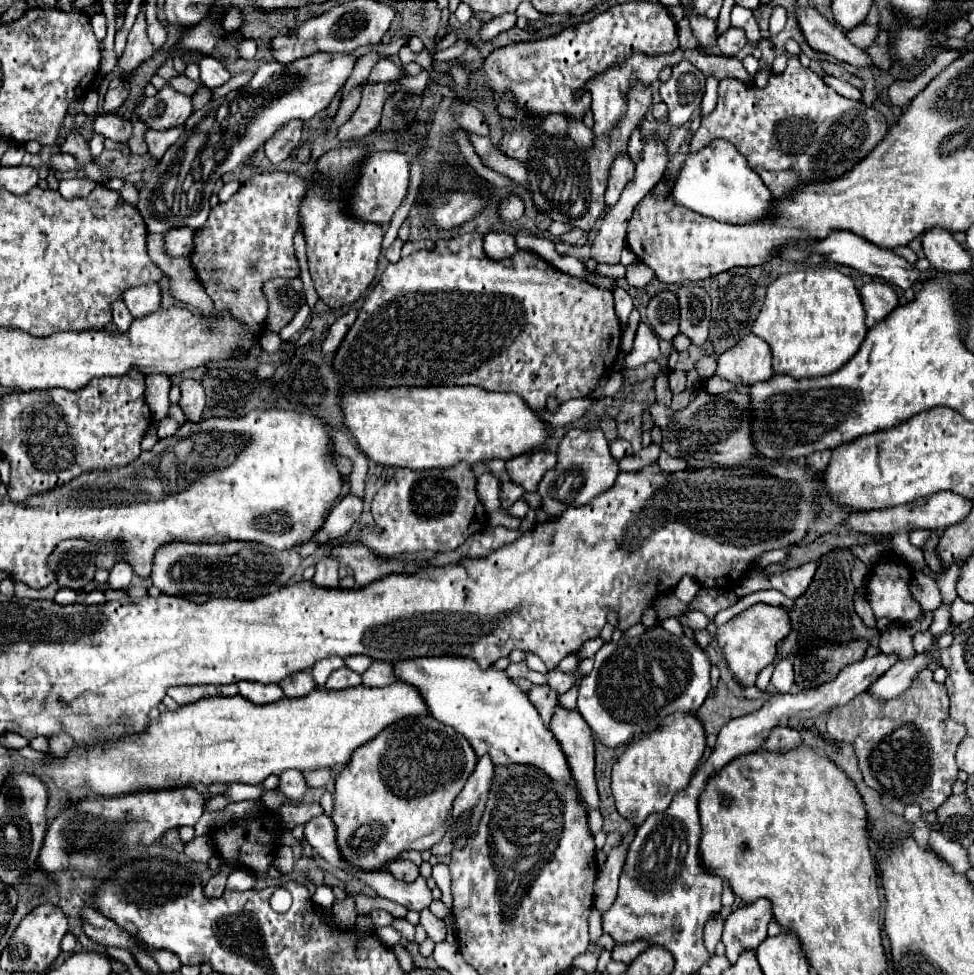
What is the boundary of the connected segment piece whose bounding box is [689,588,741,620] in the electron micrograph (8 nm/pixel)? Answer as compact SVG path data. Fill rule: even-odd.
M699 590L699 602L691 602L689 608L691 610L699 610L703 612L709 620L713 620L713 616L725 608L731 608L739 602L741 598L733 592L733 590Z

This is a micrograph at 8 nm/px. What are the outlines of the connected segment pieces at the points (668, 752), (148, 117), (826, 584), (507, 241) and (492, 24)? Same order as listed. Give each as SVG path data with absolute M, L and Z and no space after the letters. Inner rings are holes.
M695 714L669 716L655 732L635 738L627 744L627 752L613 766L611 788L619 814L635 828L647 816L667 810L673 796L687 788L695 768L705 752L705 732Z
M165 86L159 90L159 98L143 98L143 102L135 108L137 118L145 122L151 130L169 130L185 124L185 120L193 114L191 96L183 96L173 88Z
M833 548L831 552L821 556L821 562L817 566L817 572L803 596L795 600L795 608L787 608L791 618L791 632L789 636L779 644L779 658L789 658L793 652L797 654L803 648L809 646L839 646L849 644L853 640L867 640L869 646L879 646L879 632L873 628L867 628L863 620L857 616L853 608L853 582L851 582L851 566L855 562L855 556L849 548Z
M491 232L485 236L485 252L487 256L491 256L493 260L503 260L503 258L511 258L517 252L517 242L513 234L507 232Z
M515 14L497 16L497 18L493 18L493 20L485 22L485 24L481 24L481 28L479 28L479 38L481 38L481 40L491 40L491 38L495 38L495 36L501 34L501 32L511 30L511 28L515 26L515 20L517 20Z

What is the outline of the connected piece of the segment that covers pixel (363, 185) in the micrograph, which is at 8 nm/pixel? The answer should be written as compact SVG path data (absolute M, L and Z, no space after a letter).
M371 152L371 156L365 160L363 170L361 170L361 180L359 186L353 190L353 196L349 200L351 204L351 214L359 220L365 222L375 222L375 224L389 224L395 210L403 204L409 188L409 162L407 156L401 152Z

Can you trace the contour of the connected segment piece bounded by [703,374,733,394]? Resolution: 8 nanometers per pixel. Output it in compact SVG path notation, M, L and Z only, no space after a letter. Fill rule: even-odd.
M713 374L709 380L705 380L703 384L707 386L707 390L709 390L711 394L721 394L721 392L729 392L729 390L733 390L733 386L731 386L731 384L727 384L725 380L717 378L715 374Z

